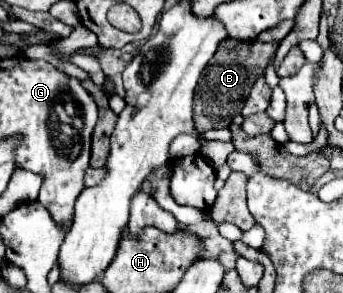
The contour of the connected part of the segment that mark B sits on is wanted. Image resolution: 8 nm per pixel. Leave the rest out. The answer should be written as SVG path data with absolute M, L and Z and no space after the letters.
M234 38L222 40L214 58L204 68L194 96L194 124L198 132L230 126L232 118L242 112L244 100L250 94L250 88L264 74L266 66L274 58L276 48L278 48L278 42L262 44L258 40L252 40L252 42L240 42Z

